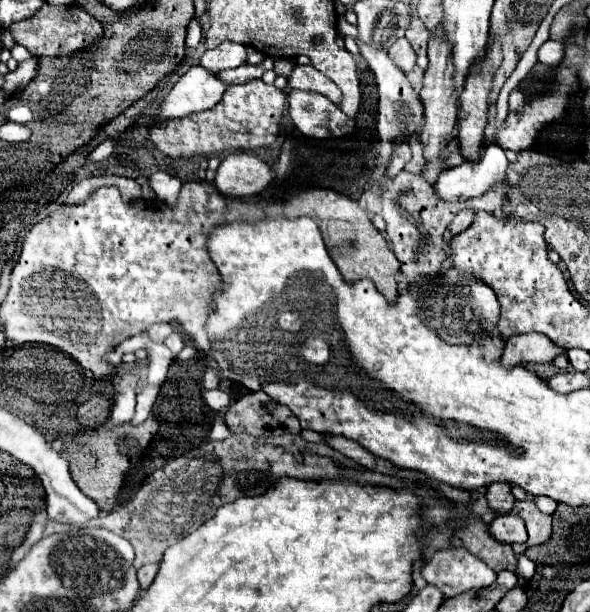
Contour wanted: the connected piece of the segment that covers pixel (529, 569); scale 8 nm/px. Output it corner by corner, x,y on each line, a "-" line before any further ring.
521,555
518,557
518,569
517,576
519,578
519,584
524,585
529,581
536,571
536,564
528,559
526,555

